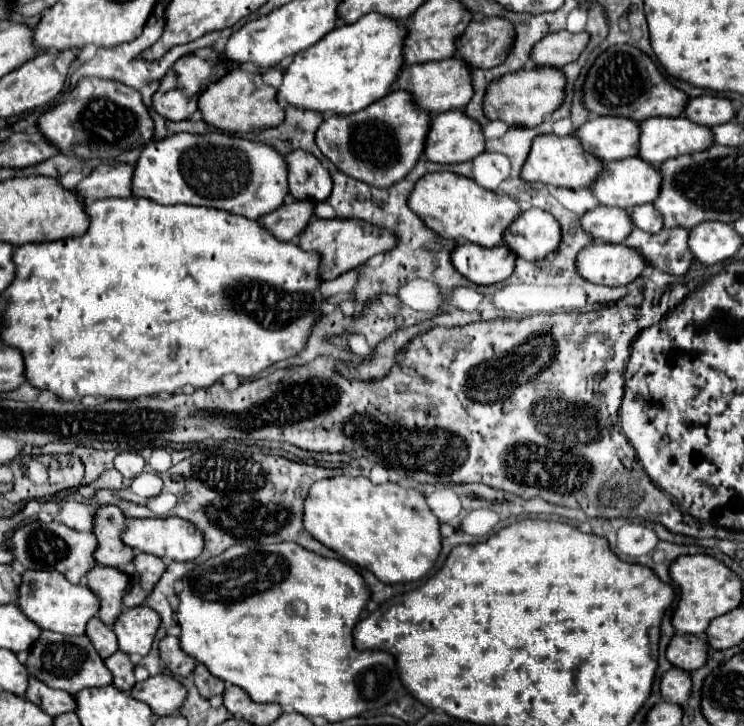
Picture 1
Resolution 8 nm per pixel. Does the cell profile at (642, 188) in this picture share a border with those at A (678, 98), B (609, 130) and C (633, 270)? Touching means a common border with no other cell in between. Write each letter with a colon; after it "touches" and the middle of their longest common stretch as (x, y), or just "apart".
A: apart
B: touches (621, 159)
C: apart

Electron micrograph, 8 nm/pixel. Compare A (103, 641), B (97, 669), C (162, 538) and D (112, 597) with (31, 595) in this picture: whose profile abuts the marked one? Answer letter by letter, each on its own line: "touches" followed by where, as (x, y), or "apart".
A: touches (87, 623)
B: touches (62, 633)
C: apart
D: touches (95, 595)

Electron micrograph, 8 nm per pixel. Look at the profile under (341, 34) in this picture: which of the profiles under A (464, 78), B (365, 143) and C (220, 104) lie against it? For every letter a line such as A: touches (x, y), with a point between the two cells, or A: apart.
A: touches (398, 75)
B: touches (360, 109)
C: touches (276, 98)

